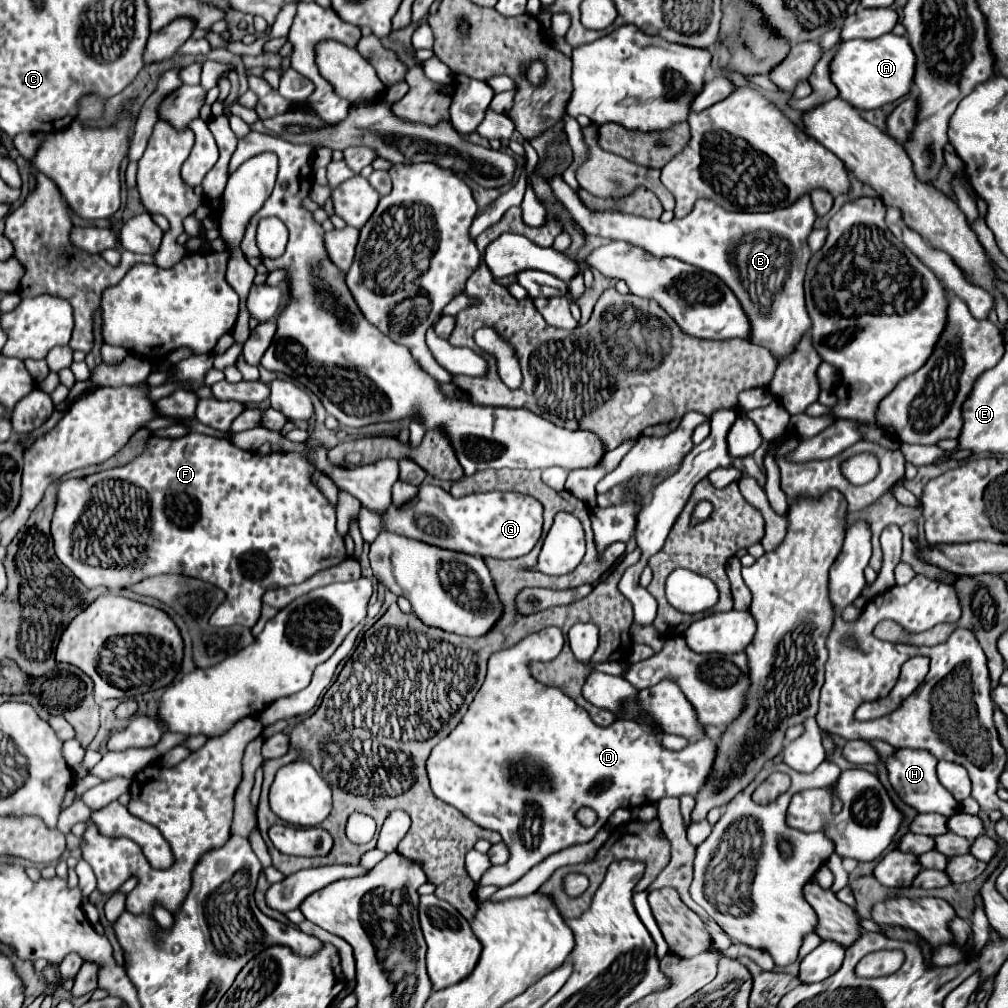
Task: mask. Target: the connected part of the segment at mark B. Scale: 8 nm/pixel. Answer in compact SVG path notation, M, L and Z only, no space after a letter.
M553 177L549 185L555 197L587 231L587 235L629 241L633 245L643 247L655 257L675 257L717 275L739 299L751 325L751 341L769 349L775 359L783 359L793 353L801 337L811 329L811 321L803 301L803 277L807 261L811 257L811 251L807 247L807 235L811 233L817 217L811 209L809 197L799 199L787 209L777 209L771 213L727 211L715 201L703 197L683 219L661 223L659 219L635 217L621 211L593 211L583 205L577 193L561 177Z

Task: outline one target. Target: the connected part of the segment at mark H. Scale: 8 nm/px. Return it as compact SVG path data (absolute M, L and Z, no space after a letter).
M897 749L891 757L885 757L881 761L887 767L887 777L893 791L899 793L899 797L903 797L905 805L917 809L917 813L939 813L939 815L951 817L951 813L959 811L959 803L955 801L955 797L939 783L937 773L935 773L937 759L929 751Z

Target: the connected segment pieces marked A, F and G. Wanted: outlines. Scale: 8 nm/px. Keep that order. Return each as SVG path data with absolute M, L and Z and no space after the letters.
M887 33L873 41L843 41L837 45L837 53L829 63L829 73L843 101L851 103L859 111L877 109L909 93L915 75L915 55L911 51L909 41L893 33Z
M189 433L179 439L149 437L145 451L141 455L137 455L131 463L117 467L117 469L101 471L101 473L95 473L95 475L89 475L83 479L67 479L61 483L59 493L57 493L59 501L57 501L57 507L53 513L53 521L51 521L51 537L55 543L55 553L61 559L61 563L65 567L69 567L71 573L85 587L105 585L109 589L123 589L127 585L133 585L135 581L141 581L141 579L153 577L153 575L163 575L163 573L181 573L181 575L203 579L203 581L213 583L219 589L223 589L226 595L225 601L211 615L211 625L215 625L215 627L229 627L229 625L253 627L259 619L261 597L265 591L269 591L273 587L287 587L287 585L303 583L309 577L313 577L315 573L329 569L333 565L339 565L347 557L345 543L335 529L335 505L331 505L327 501L327 497L311 483L313 473L315 473L315 465L307 459L305 453L299 453L299 451L261 455L257 451L235 449L235 445L231 445L229 441L215 439L215 437L201 435L201 433Z
M421 485L419 495L411 503L407 503L399 509L395 505L391 505L387 509L385 517L369 513L367 509L361 509L359 531L361 531L363 541L367 541L367 543L375 541L375 537L381 531L381 525L385 525L393 533L399 533L399 535L405 535L409 539L417 539L417 541L423 541L427 545L435 545L435 547L441 547L441 549L451 549L451 551L459 551L459 553L467 553L467 555L477 555L481 559L485 559L485 557L517 559L521 555L527 555L541 537L543 505L539 501L535 501L533 497L523 495L523 493L489 491L489 493L473 493L473 495L465 495L465 497L455 499L451 493L443 491L441 487Z

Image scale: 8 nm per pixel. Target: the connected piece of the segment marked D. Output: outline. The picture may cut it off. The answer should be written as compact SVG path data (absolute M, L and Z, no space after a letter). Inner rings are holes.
M551 627L525 637L523 641L519 641L519 645L511 649L495 653L489 661L485 683L477 691L465 717L431 751L427 759L427 775L435 797L453 805L475 825L497 831L509 849L509 861L499 867L489 867L479 879L479 887L511 885L551 853L591 841L595 833L607 823L609 815L619 807L631 809L643 803L659 801L663 797L695 795L699 791L699 785L703 785L707 773L711 771L711 761L715 759L715 741L701 739L699 743L689 743L681 751L667 751L659 745L655 735L643 731L641 725L635 725L631 721L615 721L609 727L597 727L589 719L587 711L575 705L563 691L537 683L529 673L529 663L557 657L561 647L563 635L559 629ZM519 761L543 767L549 775L549 787L541 789L539 781L527 785L513 783L513 763ZM581 807L589 807L597 813L597 821L591 827L583 827L577 821L575 813Z

